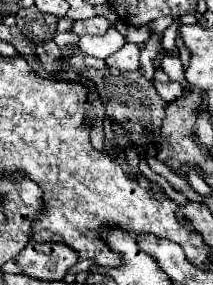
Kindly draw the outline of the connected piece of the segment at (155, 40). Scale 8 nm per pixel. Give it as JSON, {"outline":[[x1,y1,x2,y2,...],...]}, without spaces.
{"outline":[[152,34,152,36,146,40,146,44,144,44,142,52,140,52,142,74,144,74,148,80,152,80,154,60,156,60,156,56,158,56,160,50,162,50,162,34]]}

